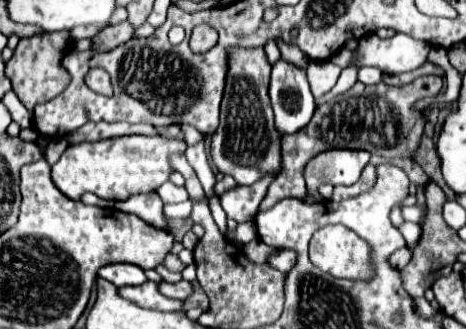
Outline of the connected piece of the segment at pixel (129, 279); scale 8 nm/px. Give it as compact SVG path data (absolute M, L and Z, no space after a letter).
M111 264L111 266L103 266L99 270L99 276L113 282L117 288L121 286L137 286L147 282L147 276L141 268L133 266L133 264Z

